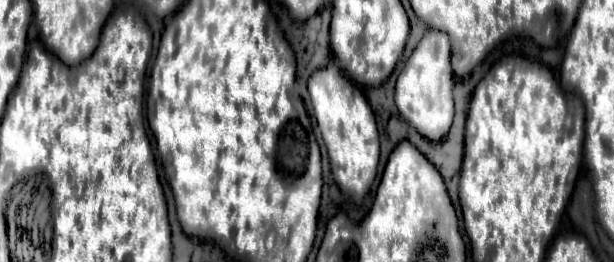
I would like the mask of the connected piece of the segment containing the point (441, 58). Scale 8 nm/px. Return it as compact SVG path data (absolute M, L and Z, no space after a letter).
M430 29L422 37L414 53L410 55L396 83L396 107L400 115L422 137L428 137L430 141L442 141L454 119L454 99L452 99L454 75L452 75L452 65L448 63L448 59L450 59L448 35L444 35L444 31Z

